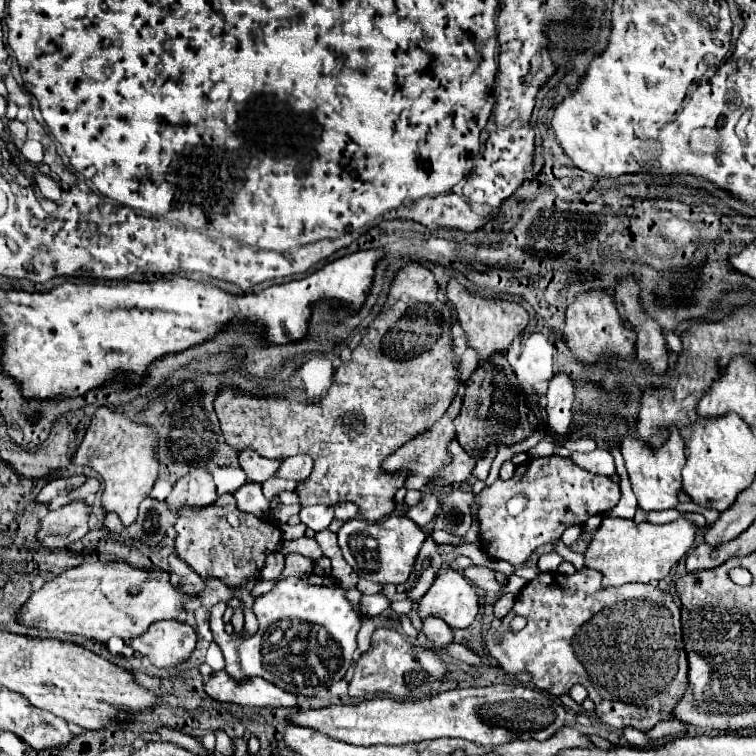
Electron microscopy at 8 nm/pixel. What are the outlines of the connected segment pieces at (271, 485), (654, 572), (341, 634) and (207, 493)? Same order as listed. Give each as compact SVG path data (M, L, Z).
M273 477L261 484L264 496L271 501L282 491L295 491L298 482L283 478Z
M605 518L585 550L585 568L601 572L603 586L623 586L629 582L657 584L693 546L695 530L695 524L683 518L671 524L635 524L633 520Z
M307 576L283 578L273 586L271 592L255 598L253 612L259 620L257 634L251 638L235 638L223 630L223 602L211 608L209 626L213 632L213 642L221 648L225 658L225 670L233 680L261 676L285 692L303 694L303 696L315 696L319 690L329 688L333 682L343 680L347 668L351 666L351 656L357 648L357 632L361 628L361 618L357 618L341 586L329 582L327 578L317 578L317 576L315 576L315 584Z
M193 466L191 472L181 480L177 480L177 484L173 486L167 498L167 506L171 508L171 512L177 512L185 506L193 506L193 508L211 506L215 504L215 500L217 500L217 492L215 492L213 476L203 466Z

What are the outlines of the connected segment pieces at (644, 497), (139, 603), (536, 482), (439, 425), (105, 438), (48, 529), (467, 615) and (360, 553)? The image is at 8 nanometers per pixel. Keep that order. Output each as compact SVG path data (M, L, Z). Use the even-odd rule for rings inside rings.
M671 428L669 440L661 448L647 448L647 444L635 436L635 430L631 430L631 434L621 444L621 454L625 458L629 480L631 480L631 486L633 486L633 492L637 496L641 510L645 510L645 512L669 510L679 504L677 496L683 490L681 470L683 470L687 458L685 458L685 444L683 444L683 438L679 436L677 428Z
M93 562L93 564L83 564L83 566L77 566L77 568L65 570L57 578L45 582L19 608L17 622L25 624L25 626L39 628L39 630L77 634L77 636L83 636L83 638L105 644L111 636L119 636L121 640L131 640L135 636L141 636L143 632L147 632L147 628L153 622L177 620L177 616L183 610L187 600L191 600L191 596L183 596L179 592L179 588L169 582L169 572L137 570L137 568L131 568L125 562Z
M529 458L517 466L511 480L495 480L493 486L483 488L483 492L475 496L475 502L479 502L477 520L481 526L481 548L493 560L505 560L513 566L519 566L529 560L535 548L559 540L565 528L585 524L587 518L597 512L609 512L613 506L617 506L619 498L621 494L615 482L579 468L571 458ZM517 494L527 498L527 508L521 514L511 516L505 504Z
M455 396L455 400L451 402L451 406L447 408L447 412L431 426L427 428L427 432L421 432L419 436L415 436L413 440L405 442L397 452L393 452L385 462L383 462L383 470L389 472L389 474L395 474L395 472L405 472L407 474L407 480L405 480L405 488L415 488L415 490L423 490L427 488L427 482L429 478L441 470L449 460L449 452L447 452L447 444L455 438L455 428L453 428L453 418L459 414L461 410L461 396Z
M99 408L81 446L73 454L71 464L91 466L103 478L105 490L101 498L103 512L115 512L123 526L129 526L137 518L137 506L149 496L157 480L157 434L145 424L131 424L125 414L109 408Z
M71 502L41 518L37 540L47 550L65 548L89 532L89 508L83 502Z
M457 570L441 572L429 592L419 602L419 618L427 616L443 618L453 630L467 628L479 610L479 598L471 582Z
M391 514L377 524L357 518L347 520L337 532L337 536L343 558L359 576L375 584L395 584L395 586L407 582L409 572L417 560L419 548L427 538L425 532L413 520L397 514Z

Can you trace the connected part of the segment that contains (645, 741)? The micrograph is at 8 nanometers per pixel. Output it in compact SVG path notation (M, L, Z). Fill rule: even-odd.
M625 728L625 730L623 730L623 736L625 736L625 740L627 740L631 746L637 746L637 748L645 748L645 746L651 746L651 744L653 744L643 732L639 732L639 730L635 730L635 728Z

